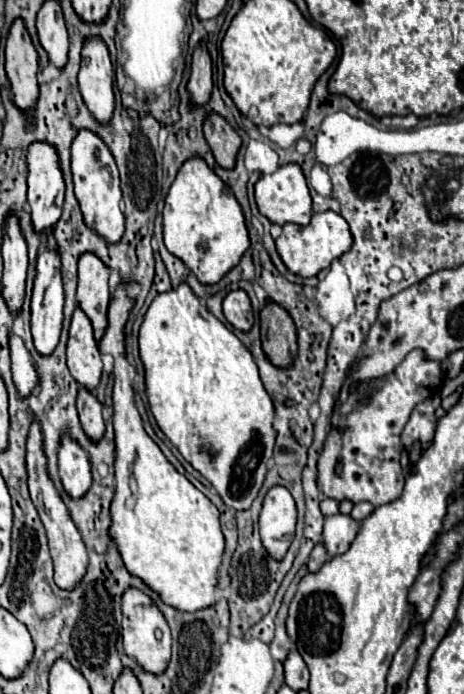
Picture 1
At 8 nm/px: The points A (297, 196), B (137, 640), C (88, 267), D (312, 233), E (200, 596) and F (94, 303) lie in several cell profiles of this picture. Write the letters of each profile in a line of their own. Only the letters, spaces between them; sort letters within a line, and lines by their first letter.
A
B
C F
D
E

